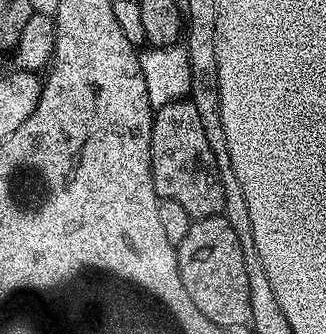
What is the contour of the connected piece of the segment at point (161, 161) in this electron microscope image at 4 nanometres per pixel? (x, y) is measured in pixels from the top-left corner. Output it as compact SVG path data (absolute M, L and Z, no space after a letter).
M181 100L159 107L152 119L152 183L157 195L177 201L192 220L223 215L224 185L214 160L214 148L202 128L202 116L195 101Z

